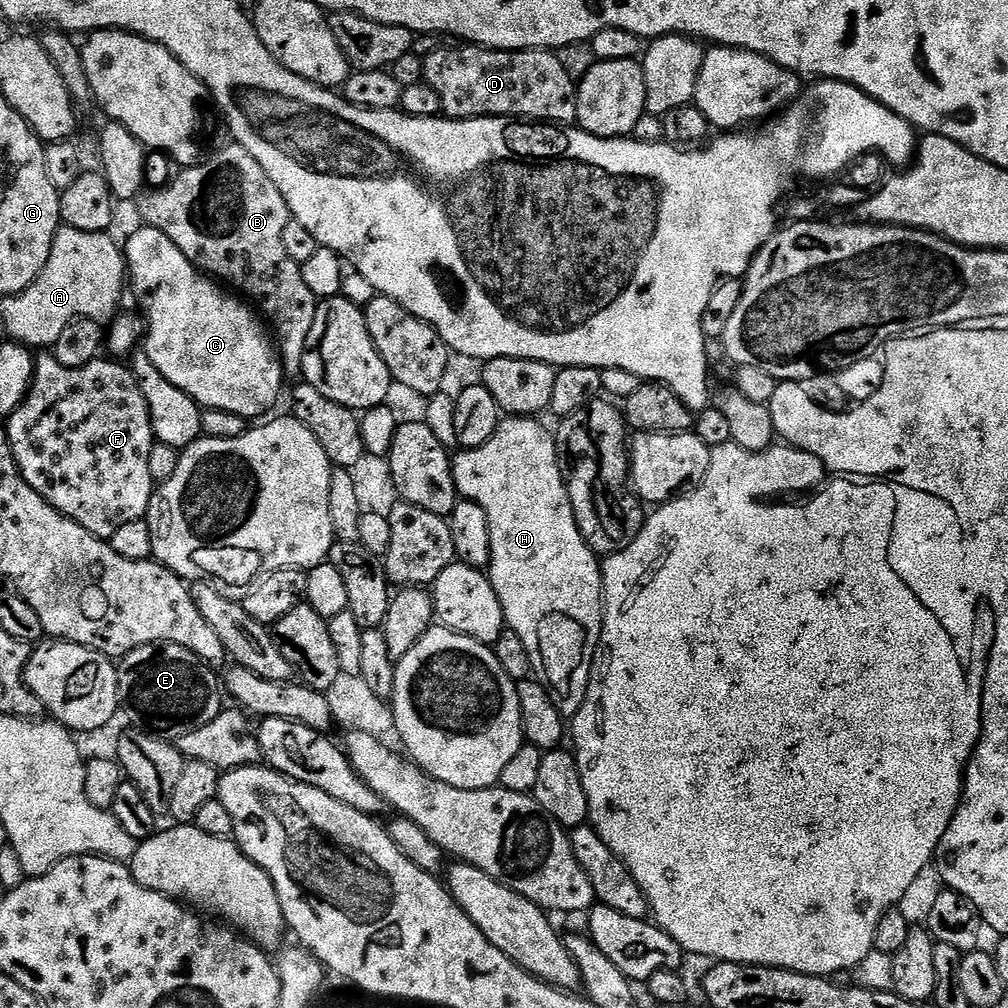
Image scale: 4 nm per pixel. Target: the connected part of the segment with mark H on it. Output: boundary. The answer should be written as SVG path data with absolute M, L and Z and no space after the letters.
M508 418L501 423L500 428L481 448L470 448L461 451L452 461L452 473L456 482L456 491L465 501L472 501L486 512L489 519L490 546L492 558L486 575L492 581L494 590L498 594L498 602L504 607L504 619L507 627L517 632L519 638L525 643L529 651L532 672L539 674L546 681L553 697L555 697L558 710L564 717L571 718L580 711L584 699L588 697L588 687L592 681L592 674L596 666L596 657L600 647L600 636L604 632L604 573L601 561L592 547L585 542L576 521L576 511L572 508L572 500L568 496L568 486L565 473L562 471L562 456L556 453L556 444L552 436L540 425L536 418Z

